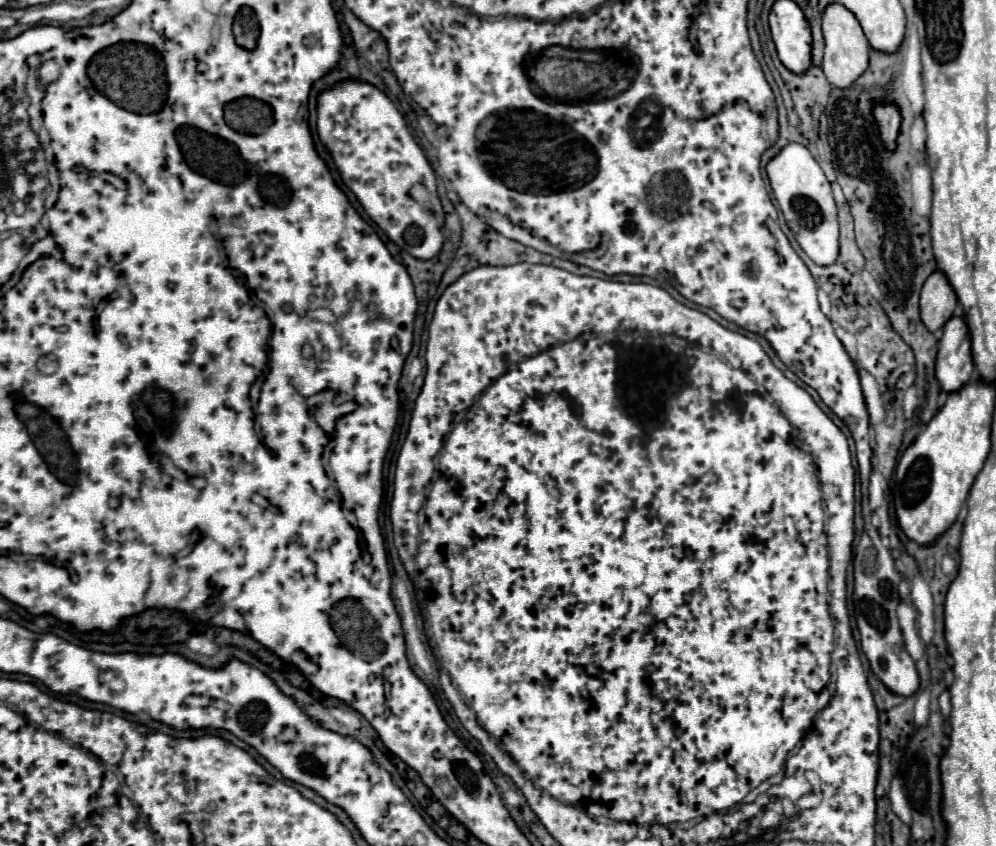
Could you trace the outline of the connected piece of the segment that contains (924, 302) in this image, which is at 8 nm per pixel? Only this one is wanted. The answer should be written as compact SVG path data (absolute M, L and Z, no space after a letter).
M934 271L920 293L920 315L930 331L938 331L958 307L956 293L942 271Z

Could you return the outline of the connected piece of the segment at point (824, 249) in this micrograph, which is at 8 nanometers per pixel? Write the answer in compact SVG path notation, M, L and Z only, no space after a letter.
M800 143L786 145L768 165L766 165L774 197L786 217L790 231L794 233L806 255L818 265L832 265L838 259L838 209L832 197L832 189L824 171L814 161L810 151Z

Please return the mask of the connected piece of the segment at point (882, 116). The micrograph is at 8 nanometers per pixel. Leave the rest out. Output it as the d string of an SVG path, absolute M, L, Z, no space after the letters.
M876 105L874 107L874 117L880 125L880 139L884 141L886 149L894 149L896 145L896 137L898 137L898 129L900 129L900 113L894 105Z

